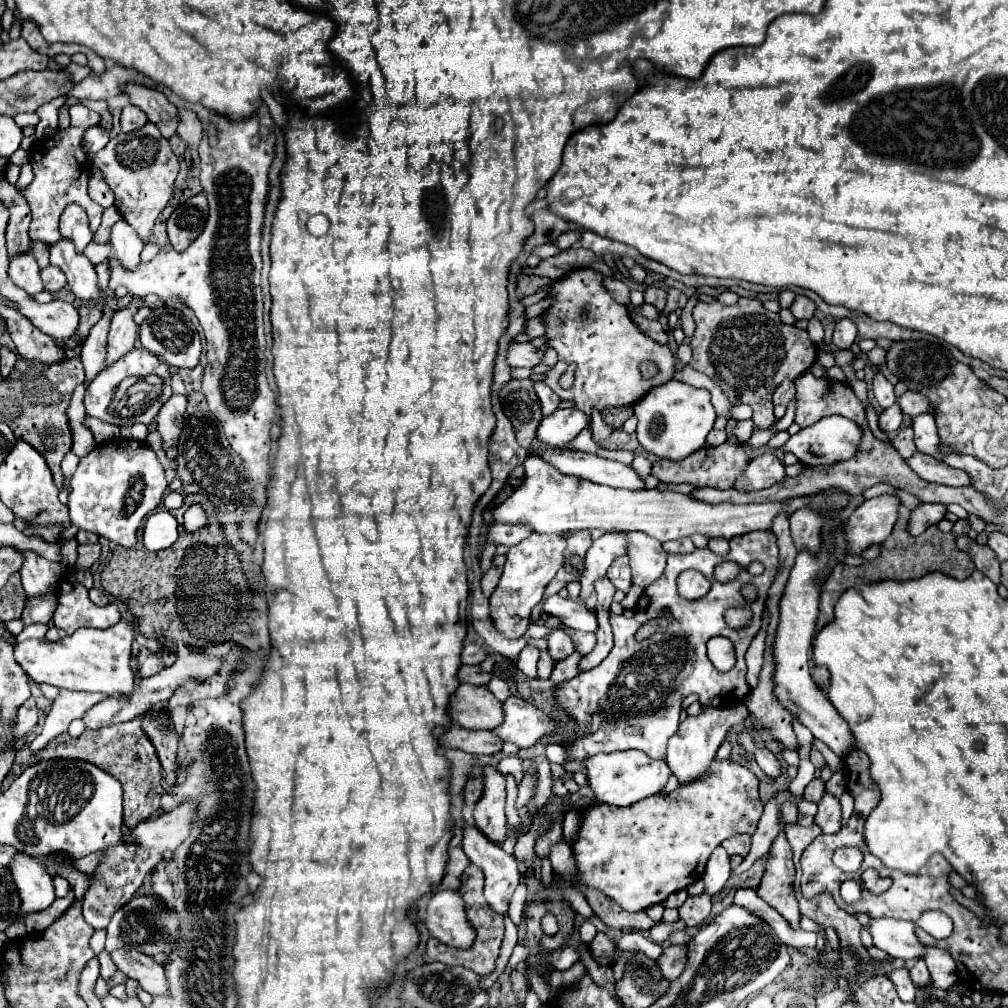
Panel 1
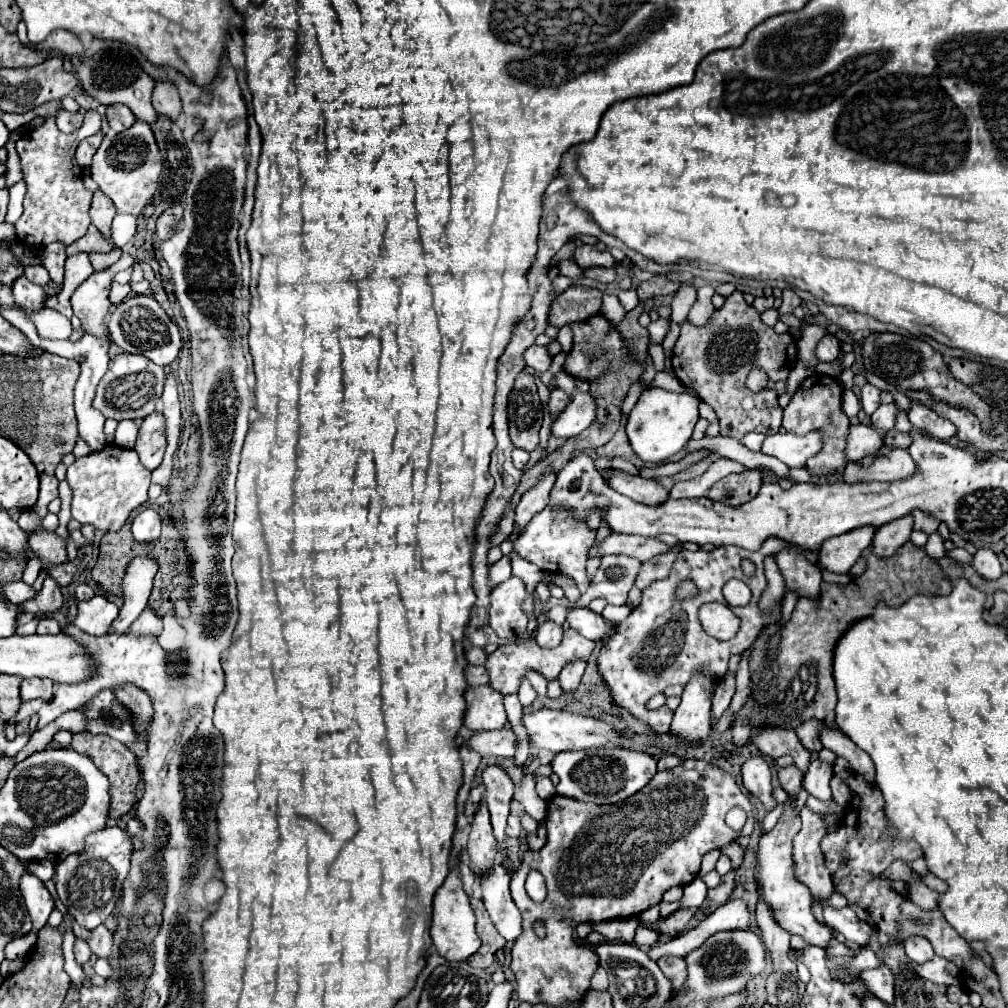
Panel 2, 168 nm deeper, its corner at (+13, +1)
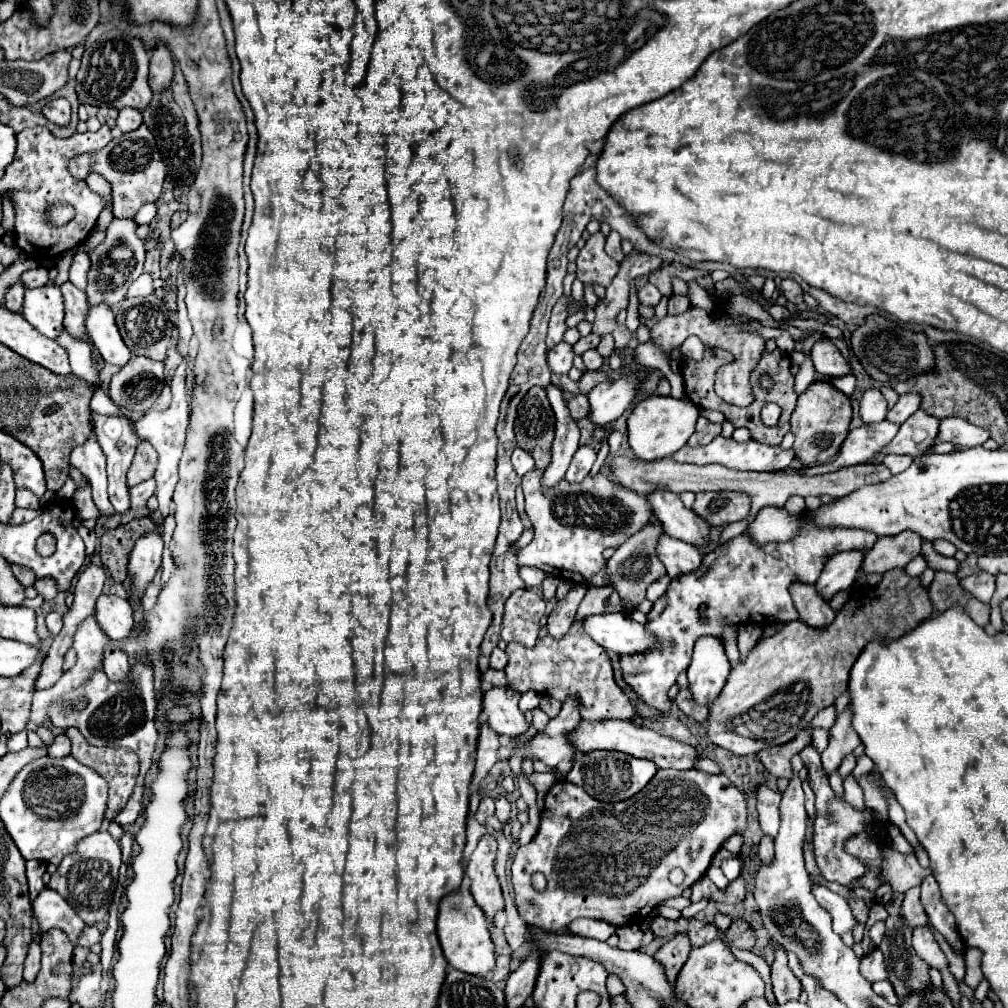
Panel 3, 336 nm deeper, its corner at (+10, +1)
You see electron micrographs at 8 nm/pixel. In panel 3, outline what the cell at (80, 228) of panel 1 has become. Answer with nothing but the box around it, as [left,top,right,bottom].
[61,282,89,342]

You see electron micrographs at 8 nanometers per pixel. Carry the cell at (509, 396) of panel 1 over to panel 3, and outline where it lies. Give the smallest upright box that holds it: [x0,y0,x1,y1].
[515,386,555,470]

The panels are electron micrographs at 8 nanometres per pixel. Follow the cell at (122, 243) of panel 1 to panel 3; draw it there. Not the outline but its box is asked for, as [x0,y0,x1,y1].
[135,204,157,224]

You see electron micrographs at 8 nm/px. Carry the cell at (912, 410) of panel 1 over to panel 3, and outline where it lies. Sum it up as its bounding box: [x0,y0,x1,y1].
[939,418,989,448]

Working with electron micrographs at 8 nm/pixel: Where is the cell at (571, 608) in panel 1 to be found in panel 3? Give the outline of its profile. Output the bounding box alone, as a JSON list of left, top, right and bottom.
[585,612,657,656]

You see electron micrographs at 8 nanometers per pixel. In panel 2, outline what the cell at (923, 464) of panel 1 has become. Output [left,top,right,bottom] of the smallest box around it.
[844,448,918,482]

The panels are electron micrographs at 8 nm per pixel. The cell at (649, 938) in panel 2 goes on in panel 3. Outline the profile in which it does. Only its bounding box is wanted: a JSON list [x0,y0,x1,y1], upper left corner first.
[617,924,643,950]

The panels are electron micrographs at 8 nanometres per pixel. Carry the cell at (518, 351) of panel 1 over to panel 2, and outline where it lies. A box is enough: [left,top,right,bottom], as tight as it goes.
[524,346,552,372]

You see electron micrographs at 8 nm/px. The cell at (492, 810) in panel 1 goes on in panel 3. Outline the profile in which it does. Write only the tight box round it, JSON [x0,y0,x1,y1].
[465,834,503,922]

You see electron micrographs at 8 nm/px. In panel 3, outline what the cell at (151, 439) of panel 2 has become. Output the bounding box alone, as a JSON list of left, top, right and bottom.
[127,440,157,488]

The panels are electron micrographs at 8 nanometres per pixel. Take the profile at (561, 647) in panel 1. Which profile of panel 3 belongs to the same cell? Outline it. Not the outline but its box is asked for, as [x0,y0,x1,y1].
[547,584,587,638]

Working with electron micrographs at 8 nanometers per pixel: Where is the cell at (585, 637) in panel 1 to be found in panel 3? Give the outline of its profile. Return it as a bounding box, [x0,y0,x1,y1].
[505,620,637,722]

